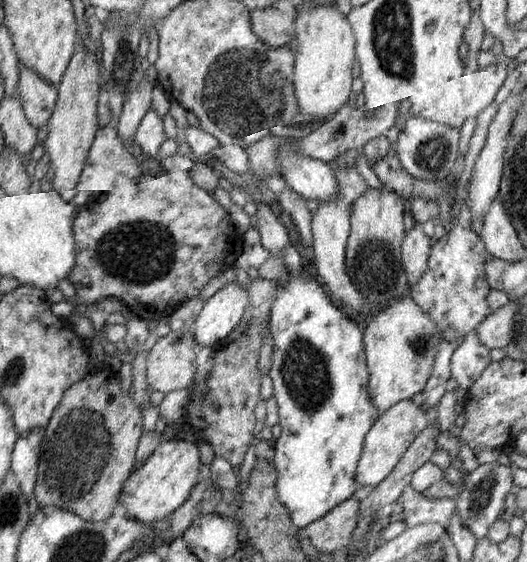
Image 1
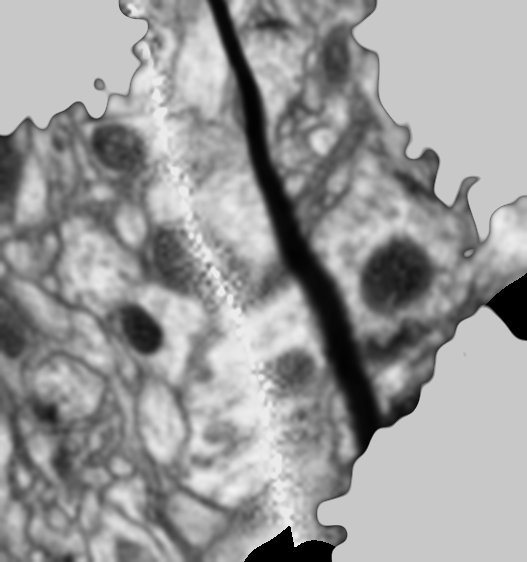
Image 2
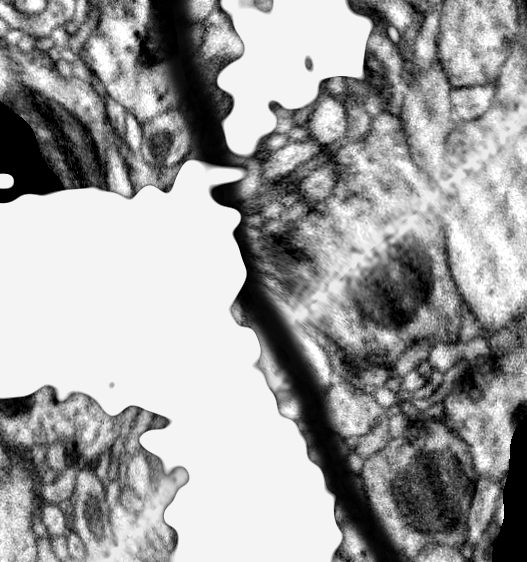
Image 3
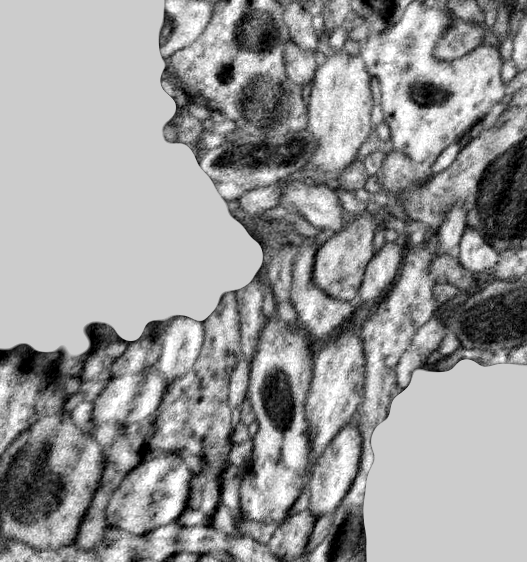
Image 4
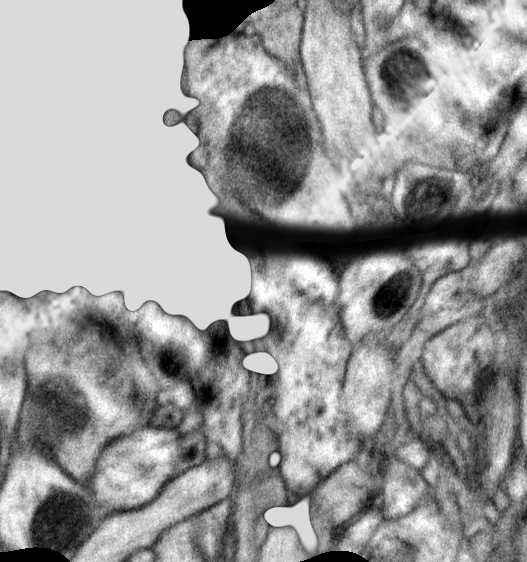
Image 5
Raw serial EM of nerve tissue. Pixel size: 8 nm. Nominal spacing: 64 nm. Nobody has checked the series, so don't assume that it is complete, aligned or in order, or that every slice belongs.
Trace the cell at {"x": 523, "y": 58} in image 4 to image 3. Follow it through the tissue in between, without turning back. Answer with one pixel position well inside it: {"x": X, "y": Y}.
{"x": 60, "y": 11}

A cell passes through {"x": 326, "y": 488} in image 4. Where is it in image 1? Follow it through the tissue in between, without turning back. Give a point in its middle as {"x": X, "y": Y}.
{"x": 394, "y": 431}

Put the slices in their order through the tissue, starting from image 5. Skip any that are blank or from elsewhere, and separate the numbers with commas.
5, 2, 1, 3, 4

